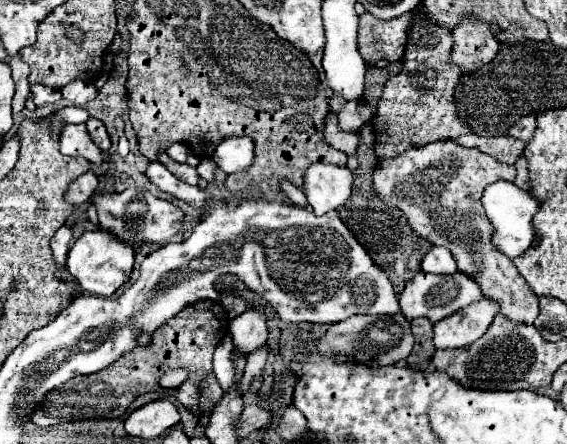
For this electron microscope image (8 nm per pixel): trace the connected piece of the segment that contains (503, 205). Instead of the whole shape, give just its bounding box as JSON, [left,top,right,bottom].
[483,182,541,258]

